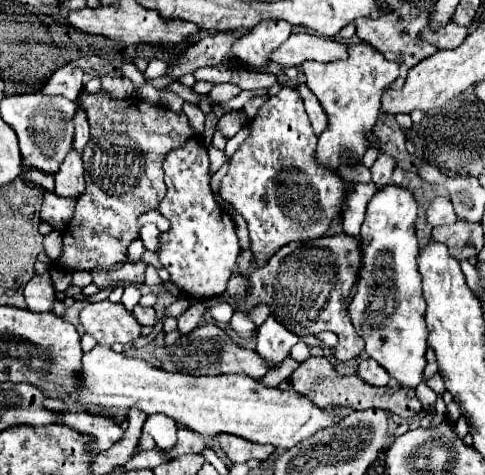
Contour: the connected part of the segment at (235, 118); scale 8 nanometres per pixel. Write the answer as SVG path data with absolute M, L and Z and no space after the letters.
M232 113L232 115L224 115L224 117L220 119L218 127L220 127L220 131L224 133L224 137L230 139L230 137L234 137L234 135L238 133L238 129L240 129L244 123L248 123L246 117L242 117L242 115L238 115L238 113Z

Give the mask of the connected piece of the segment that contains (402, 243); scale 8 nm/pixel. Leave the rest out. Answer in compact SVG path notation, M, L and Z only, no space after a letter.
M388 185L388 187L378 187L376 195L368 201L366 207L366 219L362 223L362 281L358 287L356 297L352 299L348 311L352 325L356 331L362 335L366 343L366 353L368 357L376 359L388 373L394 377L402 387L406 389L416 389L420 383L424 383L424 367L426 367L426 337L428 329L424 323L424 297L422 297L422 277L418 273L416 257L420 253L418 249L418 239L414 233L414 223L416 223L416 201L412 193L402 187L402 185Z

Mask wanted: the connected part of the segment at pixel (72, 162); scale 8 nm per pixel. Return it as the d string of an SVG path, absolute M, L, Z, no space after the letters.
M70 147L60 171L55 174L54 194L58 197L78 197L84 193L84 167L82 157Z

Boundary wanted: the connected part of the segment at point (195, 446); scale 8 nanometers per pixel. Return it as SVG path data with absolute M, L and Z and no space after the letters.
M178 429L178 443L170 453L170 459L176 459L184 453L202 453L204 447L212 447L212 443L200 435L196 435L194 431L188 431L188 429Z

